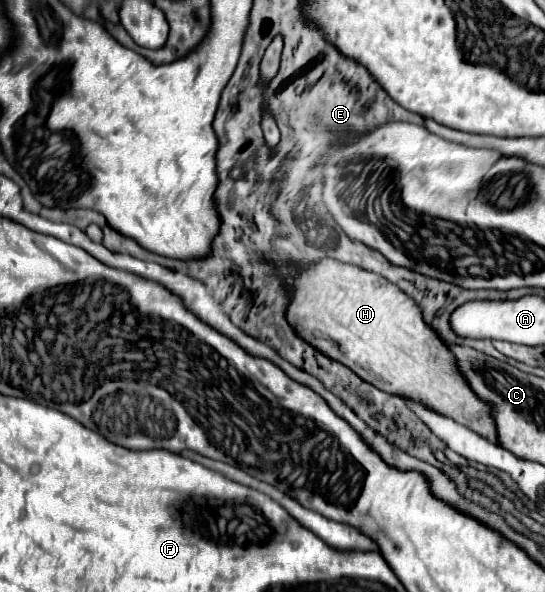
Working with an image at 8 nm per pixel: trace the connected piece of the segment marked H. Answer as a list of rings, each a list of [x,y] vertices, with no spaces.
[[[322,259],[320,263],[312,265],[302,273],[294,269],[282,269],[282,273],[286,275],[286,281],[292,287],[292,301],[286,311],[286,317],[290,319],[290,325],[296,327],[296,331],[308,343],[314,343],[314,347],[318,347],[322,353],[344,363],[358,377],[372,383],[380,391],[402,399],[418,401],[424,407],[430,407],[432,411],[456,423],[462,423],[464,427],[476,431],[490,443],[498,445],[498,431],[494,427],[492,403],[474,395],[452,351],[448,351],[448,347],[444,347],[438,335],[434,335],[434,331],[426,327],[426,323],[422,323],[422,315],[418,315],[418,307],[414,307],[414,301],[406,297],[404,291],[398,291],[398,287],[382,279],[382,275],[370,273],[354,265],[338,263],[334,259]]]

